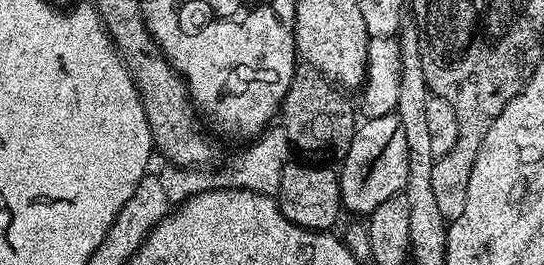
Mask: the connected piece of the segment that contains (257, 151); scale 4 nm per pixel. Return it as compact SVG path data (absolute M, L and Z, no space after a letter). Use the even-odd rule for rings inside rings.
M280 124L266 129L242 154L231 159L217 178L168 178L160 177L160 184L167 192L170 205L178 206L193 194L202 194L209 190L236 188L239 190L254 190L260 194L276 195L279 182L283 180L283 168L291 161L291 147L287 132Z

